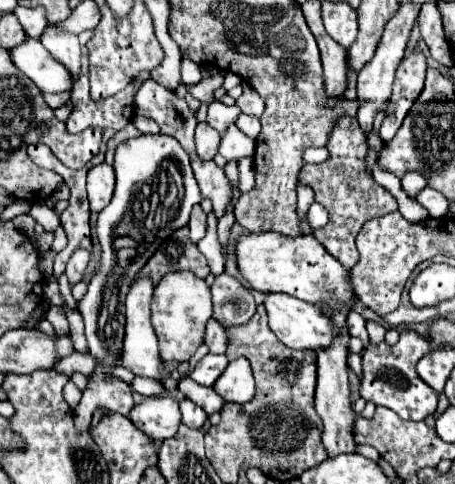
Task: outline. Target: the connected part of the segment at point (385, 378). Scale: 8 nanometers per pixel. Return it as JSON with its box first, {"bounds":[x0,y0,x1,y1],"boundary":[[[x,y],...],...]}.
{"bounds":[360,331,438,421],"boundary":[[[402,331],[402,339],[394,347],[386,343],[370,345],[362,357],[364,379],[360,385],[360,395],[366,401],[372,401],[374,405],[382,405],[396,411],[402,419],[424,421],[428,415],[436,411],[438,405],[438,393],[434,389],[428,389],[428,385],[424,385],[424,381],[416,377],[416,361],[424,357],[428,351],[428,339],[420,337],[414,331]]]}

